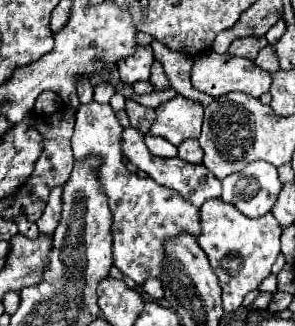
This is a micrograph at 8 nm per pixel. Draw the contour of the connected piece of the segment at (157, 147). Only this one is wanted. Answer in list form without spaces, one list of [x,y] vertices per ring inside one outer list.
[[[146,135],[144,137],[144,143],[146,143],[146,147],[154,153],[154,155],[158,155],[158,157],[176,157],[178,155],[178,147],[174,147],[170,141],[166,141],[166,139],[162,139],[162,137],[154,137],[154,135]]]

